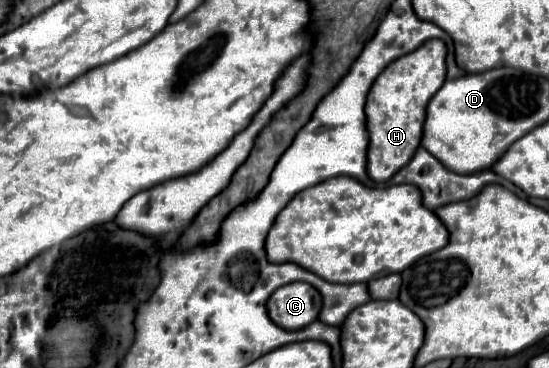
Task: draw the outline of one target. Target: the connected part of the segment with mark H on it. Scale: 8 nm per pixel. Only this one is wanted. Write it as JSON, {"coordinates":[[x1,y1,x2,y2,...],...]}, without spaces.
{"coordinates":[[441,39,425,41,415,51,391,61,373,81,365,105,369,131,367,175,373,181,389,181,401,167,405,167,405,163,411,161,419,147,427,103,445,81,445,53,447,49]]}

